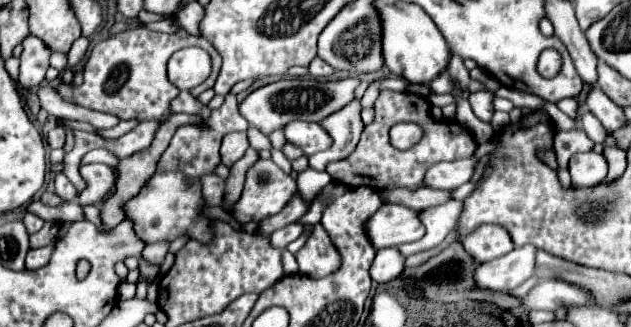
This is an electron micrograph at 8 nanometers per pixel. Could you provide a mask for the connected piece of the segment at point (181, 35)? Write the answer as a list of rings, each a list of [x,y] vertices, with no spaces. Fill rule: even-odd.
[[[133,27],[99,41],[87,59],[83,85],[59,83],[57,91],[65,101],[73,105],[113,113],[119,119],[139,119],[139,121],[163,119],[169,111],[169,101],[179,95],[179,89],[167,79],[167,61],[177,49],[183,47],[203,47],[211,55],[213,65],[211,75],[203,81],[203,85],[191,89],[191,95],[199,95],[201,91],[213,87],[219,75],[221,57],[213,49],[213,45],[203,37],[187,33],[185,29],[179,29],[177,33],[157,33],[145,27]]]

